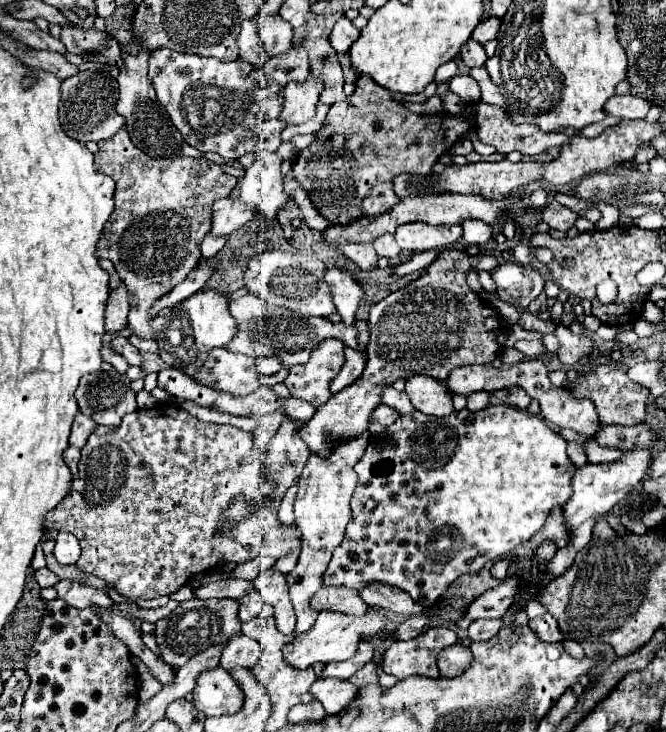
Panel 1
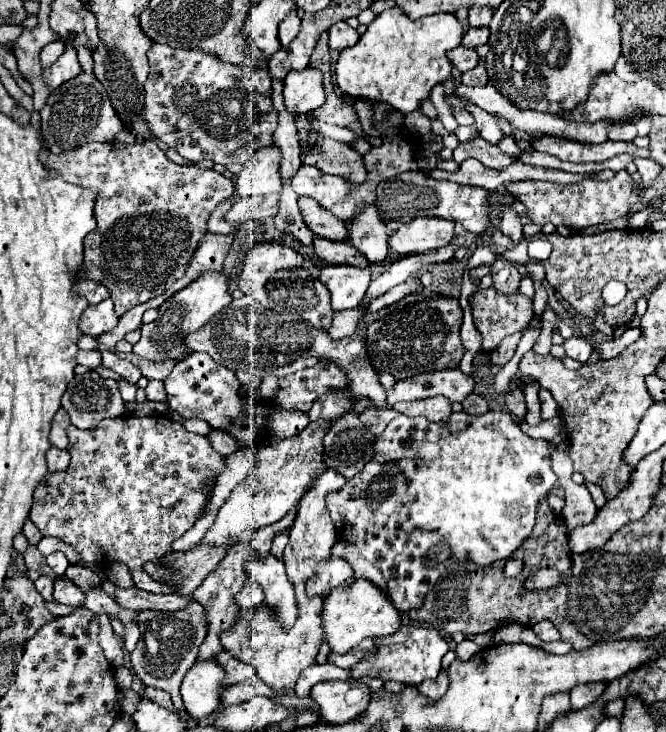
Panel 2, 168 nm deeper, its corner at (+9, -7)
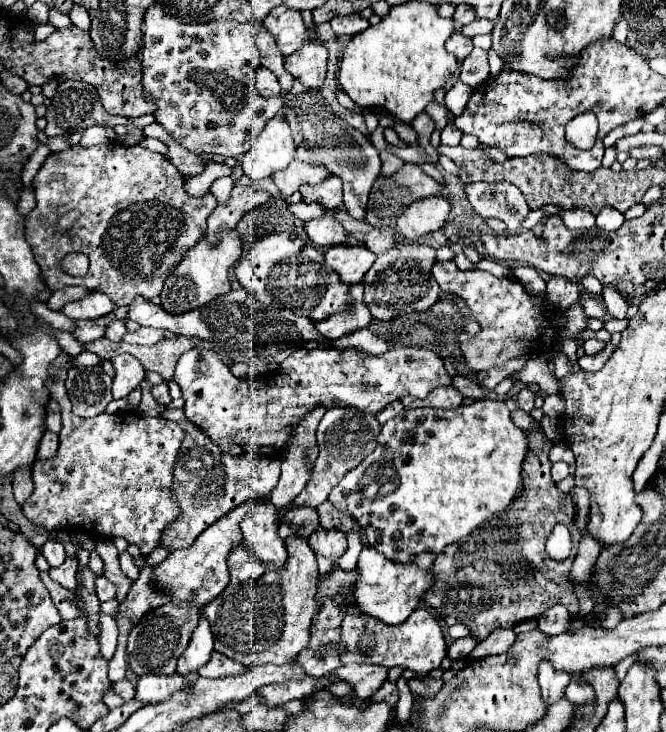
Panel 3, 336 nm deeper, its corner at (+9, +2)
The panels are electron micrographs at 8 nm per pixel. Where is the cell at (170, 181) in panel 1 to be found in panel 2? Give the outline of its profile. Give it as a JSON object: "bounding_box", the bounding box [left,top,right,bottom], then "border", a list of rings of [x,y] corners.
{"bounding_box":[41,142,235,316],"border":[[[91,142],[63,156],[41,152],[41,160],[71,184],[89,186],[97,192],[97,228],[85,238],[85,264],[79,278],[103,282],[111,290],[117,316],[159,296],[185,274],[199,240],[207,232],[211,212],[235,192],[233,182],[223,174],[179,166],[155,142]]]}

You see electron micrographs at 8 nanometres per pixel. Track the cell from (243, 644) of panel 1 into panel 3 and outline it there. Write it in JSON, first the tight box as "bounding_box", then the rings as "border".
{"bounding_box":[199,651,245,679],"border":[[[213,651],[209,663],[205,663],[205,665],[201,667],[199,675],[201,675],[201,677],[213,677],[213,679],[215,679],[215,677],[239,675],[239,673],[243,673],[243,669],[245,669],[245,667],[243,667],[241,663],[237,663],[237,661],[229,659],[229,657]]]}

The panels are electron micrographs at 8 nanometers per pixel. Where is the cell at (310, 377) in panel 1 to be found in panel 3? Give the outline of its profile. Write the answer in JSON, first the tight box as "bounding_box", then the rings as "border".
{"bounding_box":[175,347,451,455],"border":[[[391,347],[387,353],[375,357],[359,349],[299,349],[295,355],[287,357],[269,377],[259,377],[255,381],[235,379],[229,371],[229,365],[221,363],[215,351],[209,349],[193,349],[181,355],[175,377],[181,387],[187,413],[185,417],[195,423],[223,453],[243,455],[243,453],[261,453],[261,455],[279,455],[285,451],[295,427],[299,421],[317,405],[325,409],[331,407],[355,407],[365,413],[377,415],[389,403],[403,399],[405,395],[427,397],[429,391],[439,385],[451,385],[451,377],[445,371],[443,359],[439,359],[431,349],[423,347]]]}

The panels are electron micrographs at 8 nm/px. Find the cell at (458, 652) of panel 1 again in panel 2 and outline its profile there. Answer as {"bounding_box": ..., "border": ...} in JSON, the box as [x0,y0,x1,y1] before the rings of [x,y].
{"bounding_box":[417,670,449,698],"border":[[[443,670],[435,680],[425,680],[417,690],[429,698],[441,698],[447,686],[449,686],[449,676],[447,676],[447,670]]]}

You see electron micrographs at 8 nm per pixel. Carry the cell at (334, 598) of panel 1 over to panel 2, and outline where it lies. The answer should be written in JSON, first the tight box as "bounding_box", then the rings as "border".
{"bounding_box":[307,558,353,596],"border":[[[333,558],[329,560],[329,564],[325,564],[325,568],[321,568],[321,572],[317,574],[317,580],[309,580],[307,590],[311,592],[311,596],[313,594],[323,596],[335,586],[343,586],[345,580],[351,580],[351,578],[353,578],[351,566],[341,558]]]}

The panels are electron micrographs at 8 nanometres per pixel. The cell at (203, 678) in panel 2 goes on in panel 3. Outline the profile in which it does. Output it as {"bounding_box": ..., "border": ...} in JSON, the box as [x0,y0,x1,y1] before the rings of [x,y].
{"bounding_box":[177,615,213,675],"border":[[[201,615],[197,629],[191,635],[191,641],[183,655],[177,661],[179,675],[187,675],[197,671],[201,665],[205,665],[211,659],[213,653],[213,635],[209,631],[209,621]]]}

